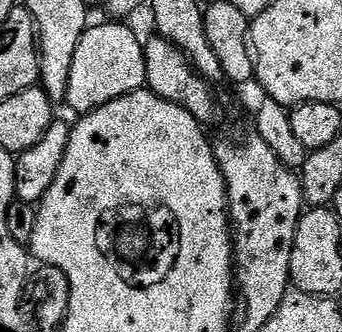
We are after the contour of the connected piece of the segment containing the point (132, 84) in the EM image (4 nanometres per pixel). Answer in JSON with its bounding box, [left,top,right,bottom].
[65,20,145,116]

